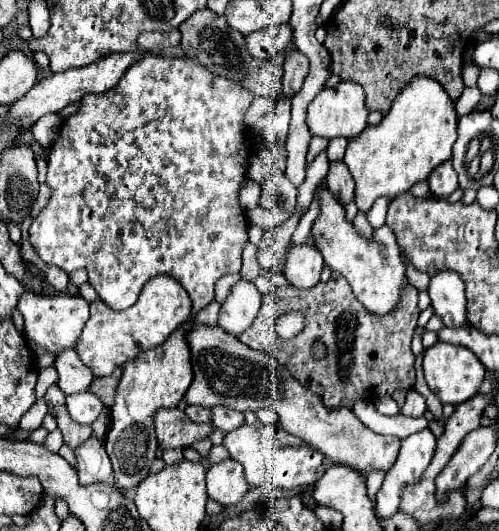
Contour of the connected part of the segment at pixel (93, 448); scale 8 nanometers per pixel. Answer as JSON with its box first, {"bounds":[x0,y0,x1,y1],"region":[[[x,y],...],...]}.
{"bounds":[74,436,112,486],"region":[[[92,436],[82,446],[74,450],[76,454],[76,472],[82,486],[96,484],[96,482],[110,482],[112,464],[104,450],[104,440]]]}

